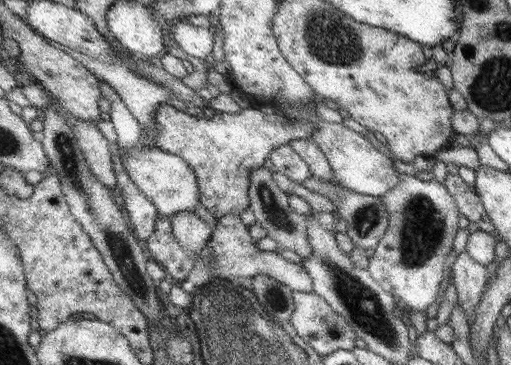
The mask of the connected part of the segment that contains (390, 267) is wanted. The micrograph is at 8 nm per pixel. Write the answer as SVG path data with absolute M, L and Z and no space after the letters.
M398 173L398 183L380 197L388 212L388 227L382 236L374 255L366 267L368 273L388 292L398 300L404 301L411 313L426 312L426 309L436 301L440 283L444 279L444 261L446 253L452 250L452 241L458 231L458 207L444 184L435 179L423 181L416 176Z

